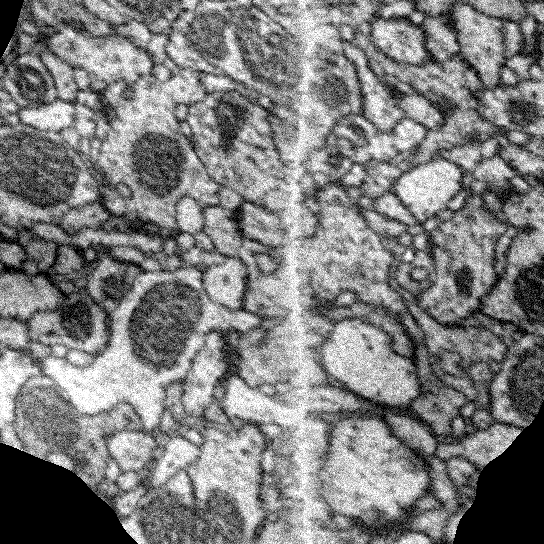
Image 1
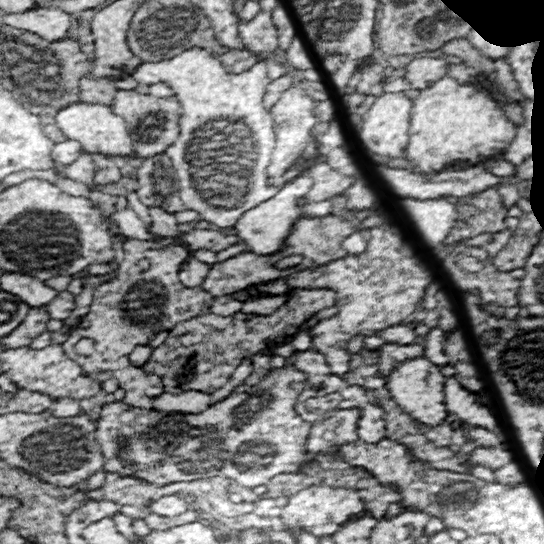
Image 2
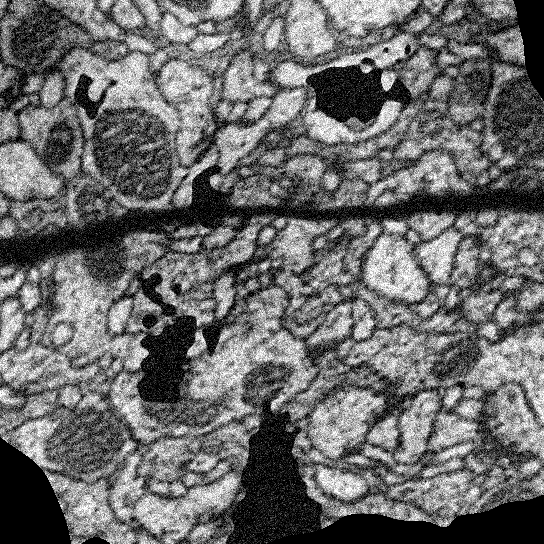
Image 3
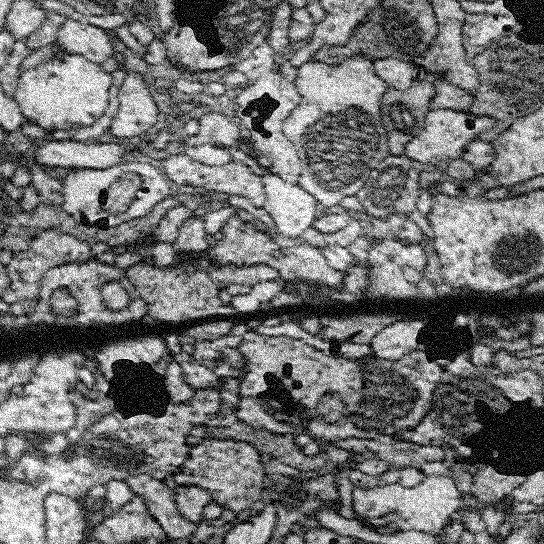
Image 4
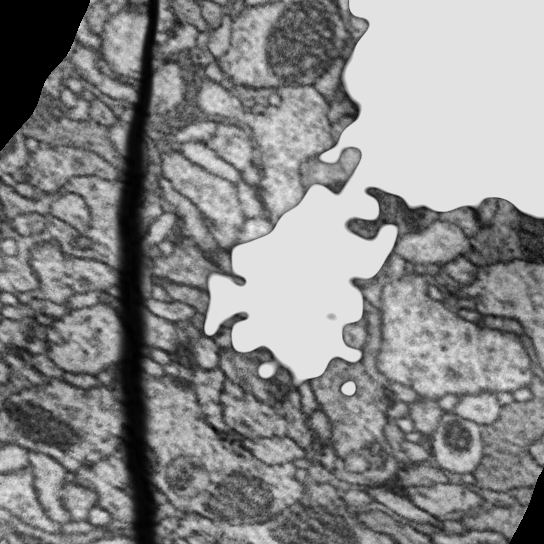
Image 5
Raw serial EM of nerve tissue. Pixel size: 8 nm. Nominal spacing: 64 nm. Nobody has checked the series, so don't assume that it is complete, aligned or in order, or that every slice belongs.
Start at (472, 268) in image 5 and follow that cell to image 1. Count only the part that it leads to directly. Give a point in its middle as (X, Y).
(11, 253)

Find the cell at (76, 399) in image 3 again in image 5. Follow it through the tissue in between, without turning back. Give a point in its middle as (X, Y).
(358, 498)

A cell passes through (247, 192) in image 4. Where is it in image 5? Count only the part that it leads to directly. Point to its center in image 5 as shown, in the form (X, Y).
(213, 195)

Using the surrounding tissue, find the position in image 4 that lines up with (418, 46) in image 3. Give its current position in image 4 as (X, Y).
(38, 160)

